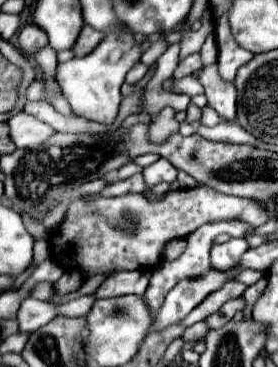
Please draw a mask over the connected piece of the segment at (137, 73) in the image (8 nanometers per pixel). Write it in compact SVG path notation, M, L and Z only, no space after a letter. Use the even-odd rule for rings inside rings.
M142 60L140 62L136 62L134 66L132 66L132 70L126 74L126 82L128 84L134 84L134 82L140 82L142 78L144 78L144 74L148 72L148 66L146 64L142 64Z

